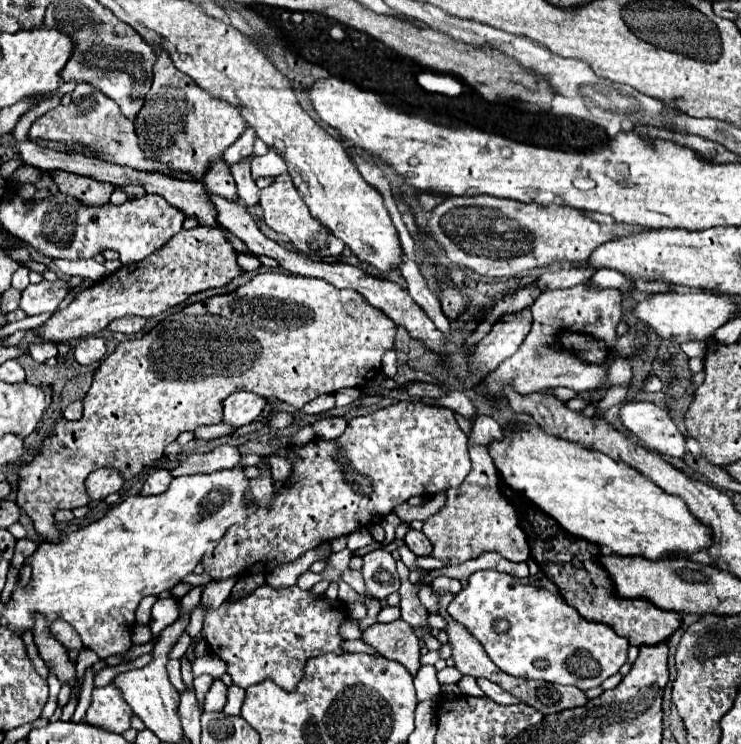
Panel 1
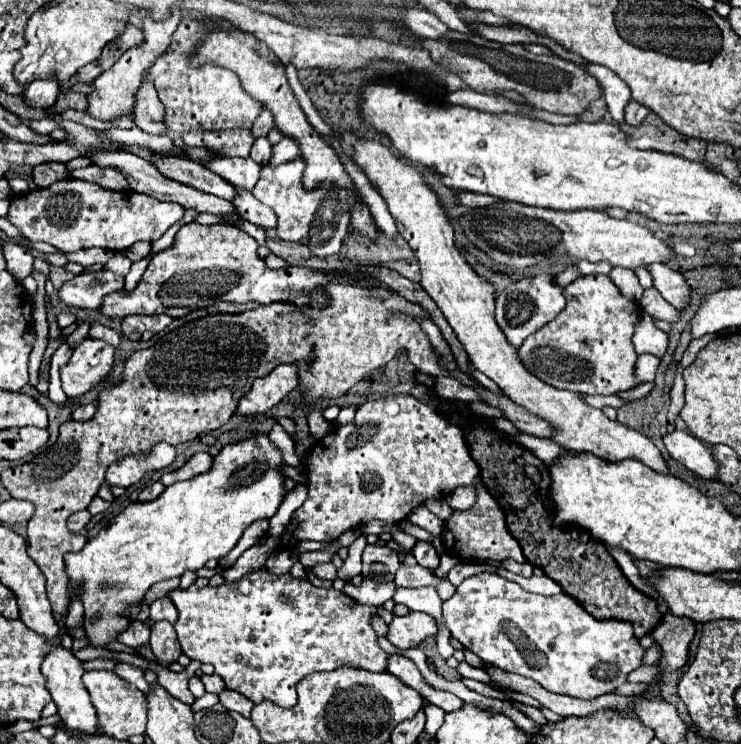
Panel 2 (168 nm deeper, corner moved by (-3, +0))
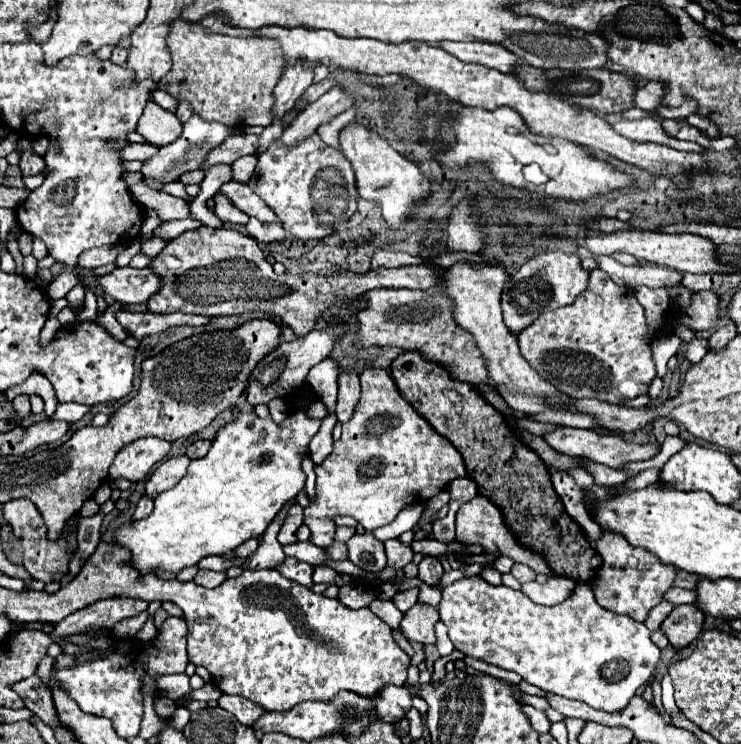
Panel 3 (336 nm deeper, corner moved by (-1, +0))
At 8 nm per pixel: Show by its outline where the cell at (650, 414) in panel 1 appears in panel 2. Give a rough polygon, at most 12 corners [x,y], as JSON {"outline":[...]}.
{"outline":[[689,431],[665,433],[675,461],[703,479],[717,479],[709,447]]}

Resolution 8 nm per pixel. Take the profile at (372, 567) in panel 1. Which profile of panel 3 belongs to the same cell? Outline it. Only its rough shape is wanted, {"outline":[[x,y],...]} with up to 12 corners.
{"outline":[[355,533],[349,561],[379,573],[387,565],[383,543],[373,533]]}

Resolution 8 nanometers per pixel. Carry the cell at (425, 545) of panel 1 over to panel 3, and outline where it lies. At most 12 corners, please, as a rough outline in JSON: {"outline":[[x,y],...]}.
{"outline":[[423,557],[419,579],[439,587],[443,567],[437,557]]}

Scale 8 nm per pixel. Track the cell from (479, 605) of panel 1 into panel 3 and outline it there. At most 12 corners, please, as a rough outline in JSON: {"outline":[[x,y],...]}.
{"outline":[[579,583],[443,587],[455,649],[615,713],[661,649]]}

